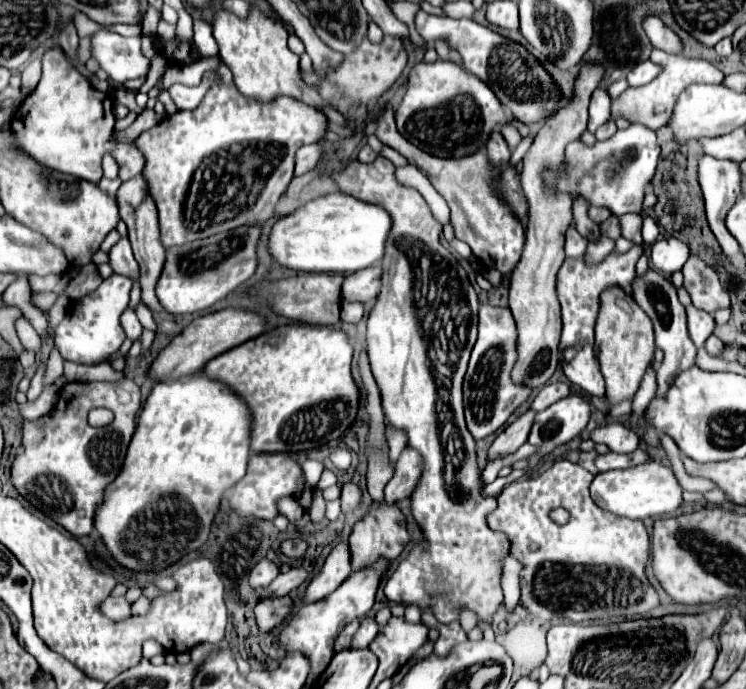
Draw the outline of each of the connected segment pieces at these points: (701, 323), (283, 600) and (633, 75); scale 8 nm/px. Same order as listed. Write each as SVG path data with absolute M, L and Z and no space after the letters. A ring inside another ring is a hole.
M692 305L686 307L686 315L688 315L688 333L690 333L690 339L700 349L700 347L704 347L706 339L714 331L714 317L710 313L706 313L706 311L700 311L700 309L692 307Z
M278 597L274 601L260 601L254 609L256 613L256 623L262 633L268 633L270 629L278 627L286 615L292 609L292 599L290 597Z
M648 59L646 63L640 63L638 67L634 67L634 71L630 71L628 83L630 83L630 87L640 87L640 85L650 83L654 77L658 77L658 73L662 73L662 65L652 63Z

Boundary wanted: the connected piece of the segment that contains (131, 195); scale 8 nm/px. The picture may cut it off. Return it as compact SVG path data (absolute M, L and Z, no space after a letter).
M136 175L134 179L128 179L126 183L122 183L118 193L116 193L116 199L118 199L118 205L120 205L120 217L128 225L128 239L132 243L134 257L140 265L138 283L142 287L142 301L152 313L158 313L158 311L162 311L162 305L158 303L158 297L156 297L154 289L156 289L156 283L158 283L158 275L162 275L162 267L164 267L164 261L166 261L166 251L160 243L156 203L150 197L148 183L146 183L144 175Z

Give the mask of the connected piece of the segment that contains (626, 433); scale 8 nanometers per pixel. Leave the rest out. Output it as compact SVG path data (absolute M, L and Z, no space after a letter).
M622 423L596 427L590 433L590 439L596 443L606 443L614 453L632 453L640 445L638 433L630 427L624 427Z

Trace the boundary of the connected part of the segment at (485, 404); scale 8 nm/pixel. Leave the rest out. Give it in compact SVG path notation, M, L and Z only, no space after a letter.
M482 305L480 321L478 321L478 341L472 349L472 357L468 363L468 371L464 377L464 413L468 431L474 439L484 439L496 433L508 417L520 407L530 391L518 387L510 379L510 371L516 359L516 325L508 307Z

